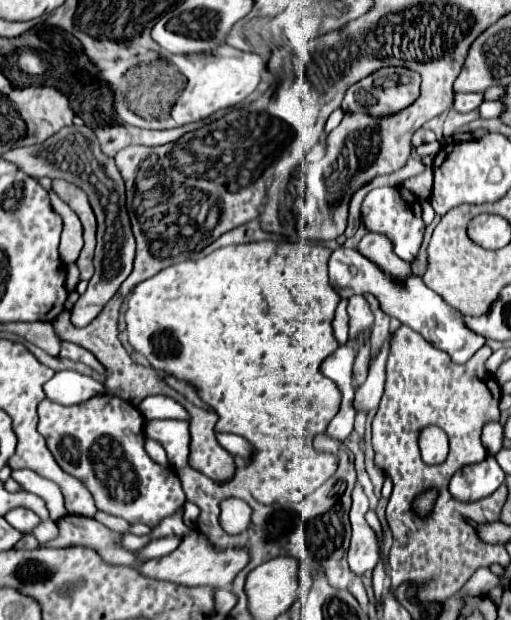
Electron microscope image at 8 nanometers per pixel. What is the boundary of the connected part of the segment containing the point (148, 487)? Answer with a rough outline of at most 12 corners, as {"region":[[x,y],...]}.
{"region":[[114,395],[38,405],[38,433],[100,511],[154,529],[186,497]]}

